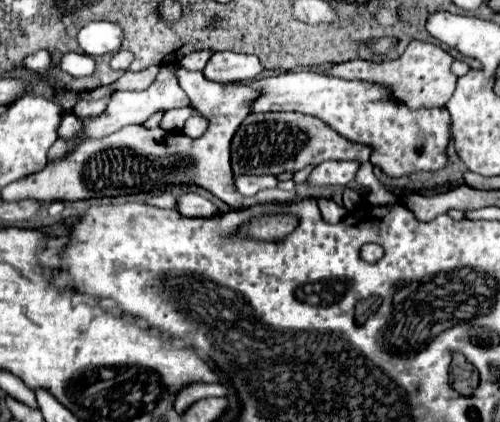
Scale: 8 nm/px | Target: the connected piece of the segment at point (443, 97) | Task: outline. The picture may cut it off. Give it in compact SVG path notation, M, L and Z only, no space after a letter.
M411 41L405 49L405 53L395 61L347 61L337 63L327 73L333 77L345 77L345 79L365 79L375 83L385 83L391 87L391 93L397 95L397 99L403 99L407 107L419 109L419 107L443 107L451 93L455 91L457 77L451 73L451 63L455 61L453 55L449 55L445 49L433 43L423 41Z

